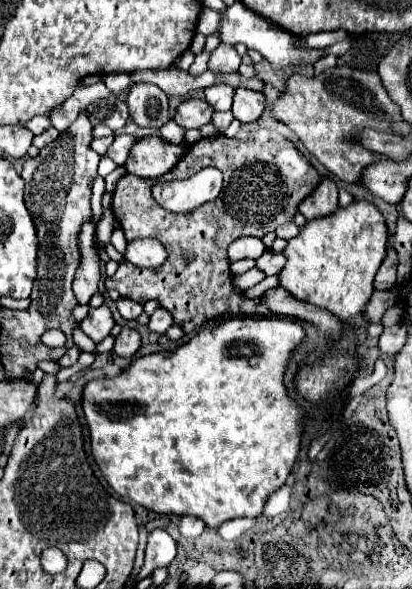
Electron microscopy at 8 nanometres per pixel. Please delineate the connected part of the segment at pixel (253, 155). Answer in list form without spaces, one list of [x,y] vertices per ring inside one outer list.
[[[258,130],[236,138],[226,138],[222,134],[202,138],[192,144],[182,160],[168,172],[168,180],[184,178],[184,174],[196,174],[206,166],[214,166],[224,174],[224,188],[214,202],[208,202],[190,214],[172,214],[156,204],[150,188],[158,184],[158,180],[126,174],[116,184],[112,196],[112,212],[120,222],[124,236],[156,238],[166,248],[168,258],[162,266],[150,270],[118,266],[116,274],[106,278],[106,288],[114,288],[120,296],[140,304],[156,300],[172,314],[174,324],[178,324],[184,332],[192,332],[206,320],[220,314],[276,316],[262,304],[262,296],[250,300],[244,292],[232,286],[234,274],[230,274],[226,248],[236,238],[264,236],[290,222],[298,212],[298,204],[320,182],[320,174],[296,150],[296,146],[280,132],[272,130]]]

